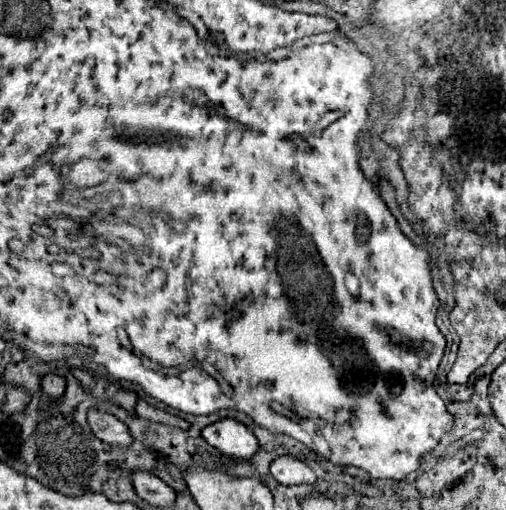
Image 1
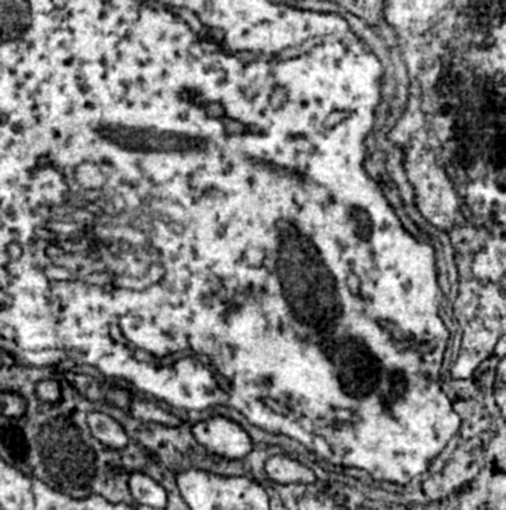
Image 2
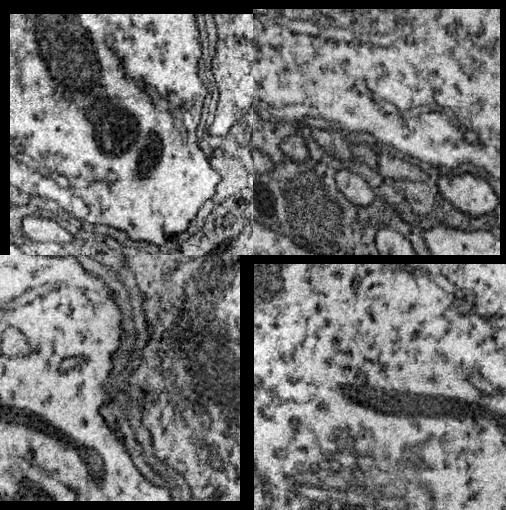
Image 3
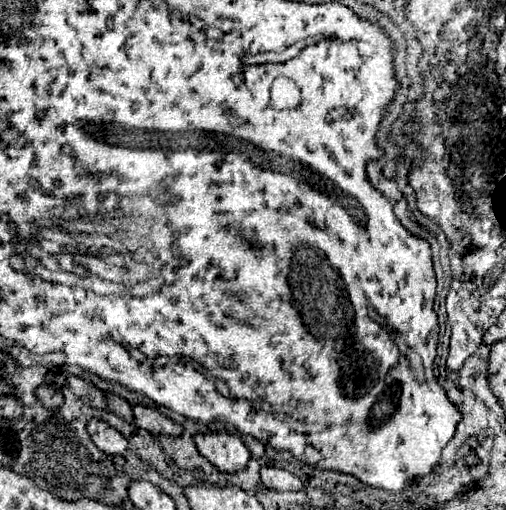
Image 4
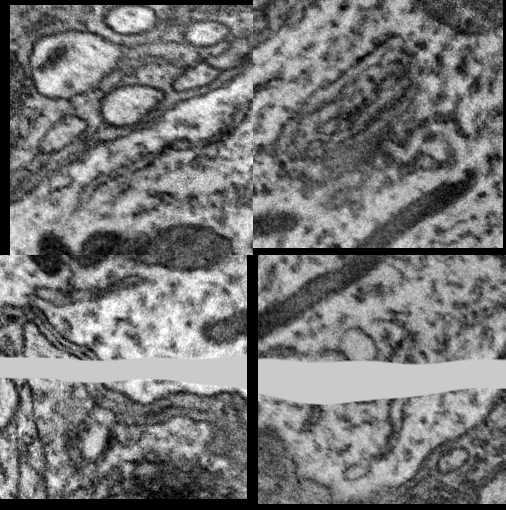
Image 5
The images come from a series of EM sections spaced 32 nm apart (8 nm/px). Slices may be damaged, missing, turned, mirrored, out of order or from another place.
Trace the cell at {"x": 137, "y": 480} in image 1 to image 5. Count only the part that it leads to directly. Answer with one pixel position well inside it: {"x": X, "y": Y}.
{"x": 131, "y": 18}

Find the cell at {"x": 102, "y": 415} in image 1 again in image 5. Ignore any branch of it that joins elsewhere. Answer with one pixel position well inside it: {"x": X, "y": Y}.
{"x": 206, "y": 33}

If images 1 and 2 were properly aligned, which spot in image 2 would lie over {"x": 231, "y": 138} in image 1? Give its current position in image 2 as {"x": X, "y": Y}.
{"x": 231, "y": 141}

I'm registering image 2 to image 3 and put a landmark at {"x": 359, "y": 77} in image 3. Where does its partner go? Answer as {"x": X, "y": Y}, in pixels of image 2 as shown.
{"x": 113, "y": 323}

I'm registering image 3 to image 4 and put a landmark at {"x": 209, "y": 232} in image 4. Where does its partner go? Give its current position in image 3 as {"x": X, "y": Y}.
{"x": 464, "y": 498}

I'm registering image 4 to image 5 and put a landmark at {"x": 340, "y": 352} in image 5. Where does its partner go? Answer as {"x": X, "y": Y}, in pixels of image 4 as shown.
{"x": 298, "y": 105}

